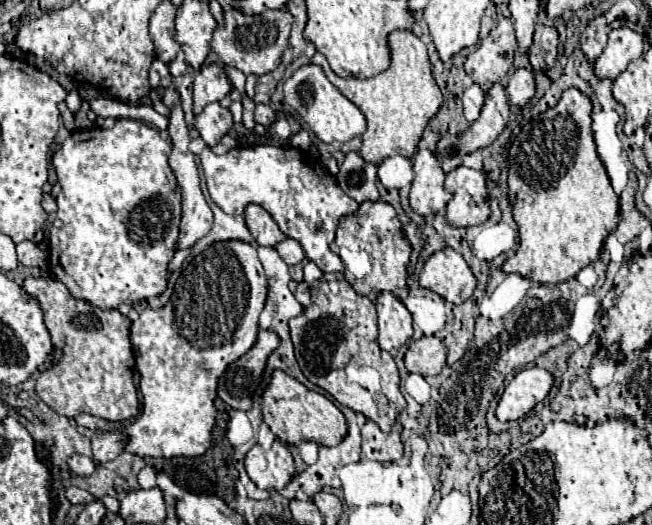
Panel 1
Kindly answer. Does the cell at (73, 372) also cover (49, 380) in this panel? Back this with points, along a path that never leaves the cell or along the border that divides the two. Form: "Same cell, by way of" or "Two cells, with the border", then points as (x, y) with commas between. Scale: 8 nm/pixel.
Same cell, by way of (51, 378)

